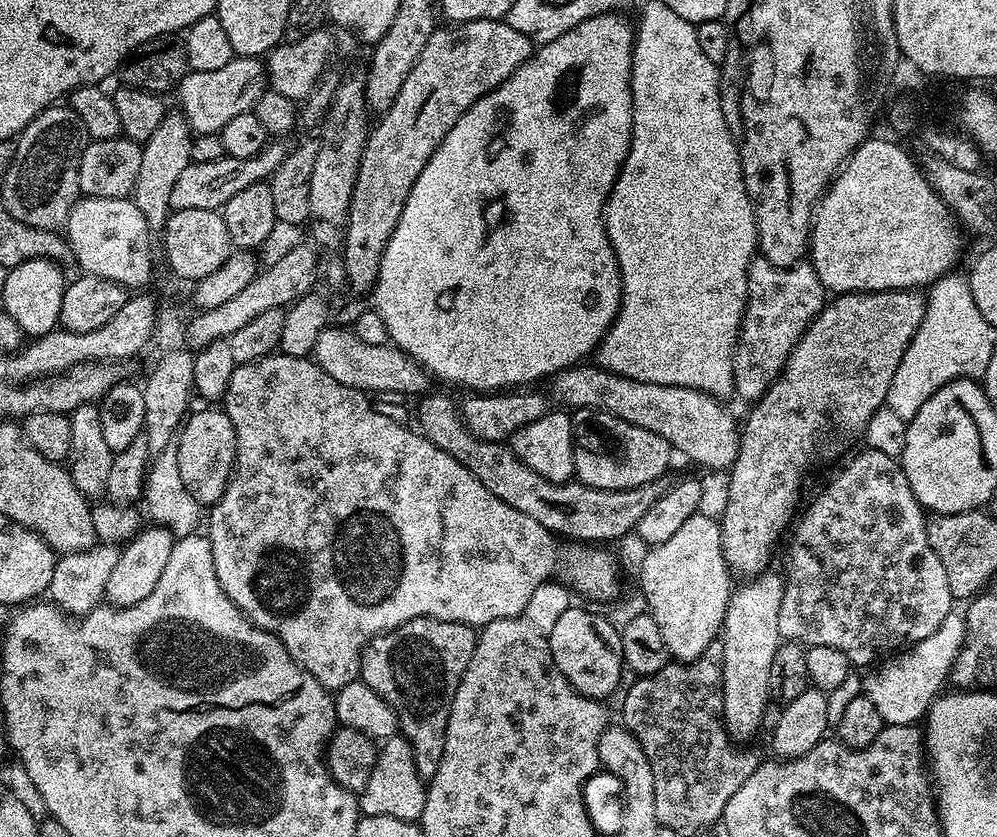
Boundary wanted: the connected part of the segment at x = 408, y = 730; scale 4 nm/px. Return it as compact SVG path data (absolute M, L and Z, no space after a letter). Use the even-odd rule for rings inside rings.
M423 616L406 622L393 632L383 632L374 637L360 656L359 679L396 711L399 735L410 742L414 750L414 766L418 766L418 774L425 782L432 779L438 770L438 762L442 762L442 750L446 746L446 726L450 722L450 706L462 682L462 674L466 674L466 666L470 666L470 658L474 658L477 635L477 629L473 625Z

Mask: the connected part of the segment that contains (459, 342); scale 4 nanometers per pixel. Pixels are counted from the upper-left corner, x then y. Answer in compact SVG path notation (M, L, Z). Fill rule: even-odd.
M615 12L586 18L586 22L580 22L578 26L574 26L574 30L568 30L566 34L562 34L562 38L554 38L554 42L539 45L533 51L530 59L522 62L522 66L518 66L518 70L514 70L514 74L510 74L510 78L506 78L506 82L502 82L494 90L490 90L482 98L478 98L478 102L474 102L474 106L470 106L470 110L466 110L466 114L462 114L462 118L458 118L458 122L454 122L450 134L446 134L446 138L442 138L442 146L438 146L438 150L434 150L430 162L426 162L426 166L422 166L422 174L418 174L418 182L414 182L414 186L410 190L410 198L406 198L406 206L402 206L402 218L398 218L398 226L394 230L394 234L390 234L390 242L386 242L386 250L382 254L382 264L378 270L376 285L372 287L370 293L370 299L372 299L370 304L372 308L376 307L376 312L380 315L385 330L388 331L389 337L387 336L387 339L410 358L417 360L428 372L429 377L436 379L437 376L438 379L445 380L448 384L461 384L464 388L472 388L468 390L476 394L496 394L501 390L516 390L521 386L532 386L535 385L532 384L535 380L545 379L544 381L547 381L562 369L579 365L583 361L580 360L583 356L591 357L600 347L600 339L610 330L610 326L620 309L622 282L620 281L618 262L614 258L614 250L610 246L610 238L604 229L604 207L608 201L610 190L618 178L620 168L624 165L624 159L630 150L630 142L632 141L632 41L634 28L631 23L627 24L623 20L624 18L623 15Z

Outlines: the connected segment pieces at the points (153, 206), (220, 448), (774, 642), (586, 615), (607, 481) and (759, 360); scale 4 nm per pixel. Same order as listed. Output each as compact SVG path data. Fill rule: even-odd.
M169 111L162 118L162 126L158 126L158 130L154 130L154 134L150 134L148 140L142 144L142 167L138 169L138 182L134 182L134 190L131 199L138 206L138 210L142 210L142 214L146 217L149 229L163 229L165 222L168 221L172 212L170 206L170 190L174 187L174 181L182 175L182 170L186 170L186 166L192 163L192 141L194 133L188 124L187 118L179 111Z
M204 406L201 412L193 411L184 420L175 441L178 454L179 473L182 476L183 485L190 492L191 497L196 499L202 506L216 504L226 490L228 480L232 476L232 467L236 465L236 431L230 422L230 418L219 407Z
M767 570L759 576L745 579L744 584L733 591L722 635L718 643L722 646L722 710L724 711L724 726L733 741L748 740L756 731L762 728L762 712L765 710L770 697L770 662L774 658L774 650L782 643L778 630L778 610L782 606L784 597L784 578L779 571Z
M571 606L558 618L547 637L550 654L558 670L562 670L566 682L570 682L570 686L586 698L607 701L620 685L620 675L626 670L620 628L588 608Z
M595 408L571 413L575 479L602 490L626 490L661 479L674 457L673 449L658 434L642 430L614 414Z
M757 255L752 259L748 267L748 301L744 307L744 317L740 323L740 333L736 339L736 349L732 355L732 369L734 370L734 382L736 383L734 392L737 397L740 395L742 399L748 400L747 402L755 402L766 394L766 390L780 377L780 371L788 364L788 356L794 350L794 346L802 338L802 334L807 332L808 325L811 324L812 320L819 314L825 303L826 289L824 283L818 278L816 271L812 269L811 263L801 262L792 265L790 268L779 268L778 266L774 266L774 262L770 262L765 256Z

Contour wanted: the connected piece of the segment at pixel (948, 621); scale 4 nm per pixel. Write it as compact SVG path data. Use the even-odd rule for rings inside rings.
M953 610L946 614L946 618L942 618L942 626L938 626L934 634L922 638L922 642L911 645L899 654L889 655L879 667L872 670L877 672L865 678L862 692L870 698L870 702L874 702L885 725L919 725L927 717L928 708L945 687L944 680L946 684L951 675L952 666L962 650L965 638L966 622L959 611Z

